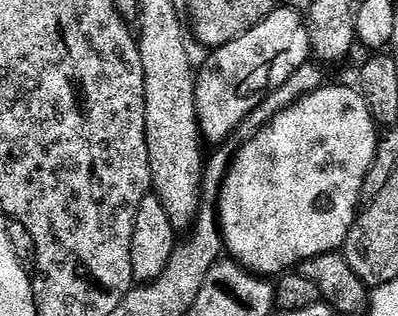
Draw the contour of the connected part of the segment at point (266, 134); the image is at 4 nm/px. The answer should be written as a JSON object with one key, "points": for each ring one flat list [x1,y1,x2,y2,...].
{"points":[[324,85,320,91,309,93,309,97,305,97,301,101,289,105,289,109,277,113,277,117,270,119,256,135,242,144,243,148,239,152,237,150,234,152,231,170,228,171,227,179,223,182,223,187,219,191,219,202,217,204,219,229,223,233,223,245,226,254,244,270,250,271,252,275,262,277,285,276,294,272,305,261,315,259,318,255,330,255,338,252,342,248,343,242,347,240,349,229,355,223,356,214,361,207,362,182,365,181,366,174,369,173,370,166,373,165,380,134,365,97,354,86,351,87]]}

